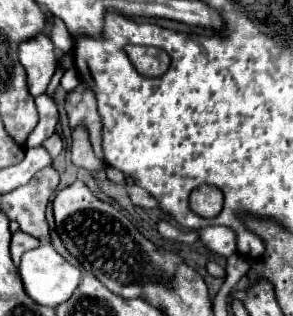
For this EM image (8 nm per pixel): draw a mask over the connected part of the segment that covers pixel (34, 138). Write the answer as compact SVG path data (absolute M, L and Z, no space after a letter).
M46 93L35 98L35 104L39 112L39 122L34 131L28 135L26 147L42 145L44 139L48 139L54 133L54 127L58 123L58 109L50 95Z

